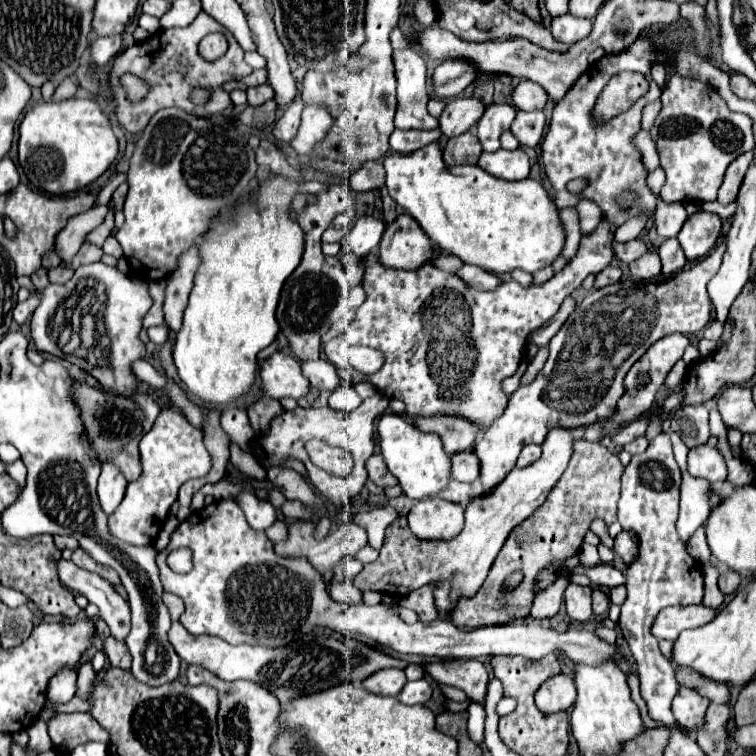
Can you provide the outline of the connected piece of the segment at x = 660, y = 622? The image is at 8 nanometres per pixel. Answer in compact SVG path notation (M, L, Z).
M705 604L693 606L669 606L663 608L653 624L653 636L659 640L675 640L683 630L697 628L715 618L717 610Z

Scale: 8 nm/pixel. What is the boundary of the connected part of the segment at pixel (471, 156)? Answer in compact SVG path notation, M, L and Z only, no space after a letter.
M463 132L455 138L449 138L443 148L443 160L447 166L457 164L477 164L483 148L479 138L473 132Z

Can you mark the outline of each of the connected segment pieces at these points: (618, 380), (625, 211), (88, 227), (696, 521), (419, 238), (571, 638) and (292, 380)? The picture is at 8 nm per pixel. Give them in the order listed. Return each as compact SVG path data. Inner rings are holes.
M567 322L551 338L551 342L549 342L549 360L543 366L543 370L537 374L537 378L527 386L521 386L515 394L511 394L503 414L483 432L483 438L475 444L475 454L481 460L481 476L479 476L479 480L483 484L483 492L489 492L493 486L497 486L505 478L505 474L509 474L513 470L513 466L517 462L517 454L521 452L523 444L531 444L531 442L543 444L543 440L545 440L545 436L547 436L547 432L551 428L585 428L585 426L595 424L595 422L597 424L607 424L607 422L611 422L615 418L617 402L625 394L623 378L629 372L633 360L639 358L639 354L637 352L631 354L617 368L615 378L613 378L613 388L607 388L605 396L601 400L597 400L597 408L589 408L589 412L557 412L557 408L549 408L549 404L545 404L545 388L549 388L549 376L553 376L553 368L557 366L559 354L565 348L565 340L567 340Z
M639 38L625 52L605 54L601 60L591 64L587 68L587 72L565 94L565 98L555 104L551 126L541 142L541 160L545 166L545 174L555 190L555 202L559 208L575 206L579 202L579 198L591 198L599 204L603 214L615 226L621 226L627 218L631 218L633 214L639 214L639 212L645 212L649 216L653 214L655 196L645 184L647 172L639 162L639 152L631 146L631 138L639 132L643 106L649 102L655 102L661 96L661 88L657 88L657 84L651 80L649 70L655 62L663 62L663 60L665 60L665 56L657 54L657 46L653 42ZM621 70L633 70L633 72L641 72L643 76L647 76L649 92L645 96L641 96L627 112L615 116L613 120L609 120L605 124L597 125L591 116L591 108L599 93L605 88L605 84ZM575 178L587 180L587 186L579 194L571 194L567 190L567 182L571 182ZM625 192L635 192L635 204L631 208L619 206L619 198ZM639 194L641 194L641 200L639 200Z
M95 206L89 212L77 214L69 218L67 226L61 230L61 236L57 236L57 254L65 264L71 262L71 258L77 254L79 246L85 242L87 234L103 224L109 208L107 206Z
M671 432L673 452L675 460L681 468L681 508L679 508L679 520L677 520L677 532L681 540L689 540L691 534L705 524L711 512L709 496L711 492L727 496L733 491L733 485L728 480L723 482L709 482L701 478L693 478L687 472L687 452L689 448L683 444L683 440Z
M399 214L383 232L379 260L387 268L417 270L433 258L433 246L423 228L409 214Z
M235 498L215 500L213 504L189 514L189 518L171 534L169 546L157 554L157 566L165 592L179 596L185 604L185 612L179 618L185 630L193 636L219 636L229 644L245 642L277 648L301 638L315 626L327 626L345 636L365 634L377 644L391 646L395 652L415 656L483 658L493 654L519 654L531 660L541 660L541 656L559 652L567 654L573 662L601 664L617 652L615 646L605 644L585 628L557 634L551 628L529 622L517 626L487 626L465 632L447 620L435 620L433 624L419 620L409 626L383 604L339 604L327 594L321 574L307 564L307 560L287 560L277 556L269 538L265 538L263 532L253 532L253 528L249 528ZM179 548L189 548L193 552L191 572L177 574L167 566L167 556Z
M275 352L261 364L261 390L267 398L295 398L299 400L309 392L309 380L301 372L301 362L283 352Z

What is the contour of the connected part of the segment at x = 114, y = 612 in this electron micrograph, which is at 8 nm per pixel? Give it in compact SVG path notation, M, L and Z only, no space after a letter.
M61 558L57 568L61 584L71 592L83 594L91 604L97 604L101 610L101 618L111 630L111 636L117 640L125 640L131 628L131 612L129 604L115 592L115 588L107 580L101 580L101 576L85 572L69 560Z

